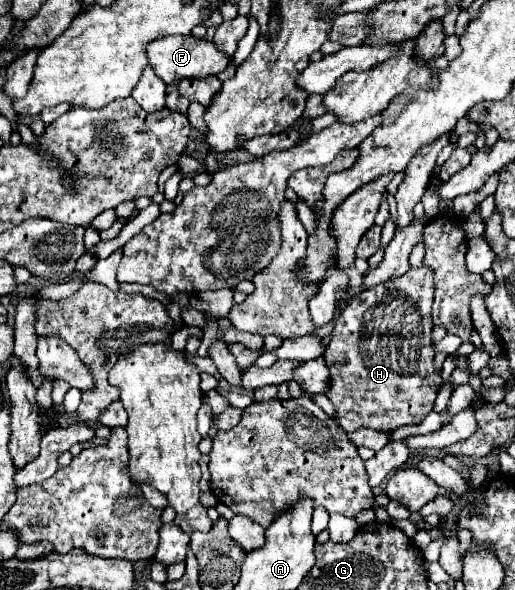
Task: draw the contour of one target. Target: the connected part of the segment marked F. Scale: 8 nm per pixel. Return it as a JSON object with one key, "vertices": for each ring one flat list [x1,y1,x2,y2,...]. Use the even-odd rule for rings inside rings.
{"vertices":[[168,36,168,38,154,40,152,44,148,44,146,54,148,54,148,62,150,62,154,74,158,78,162,78,164,84,174,84,174,82,184,80,184,78,208,78,208,76,216,76,230,62,230,58,224,56,212,42,208,42,208,40,196,40,192,36]]}

